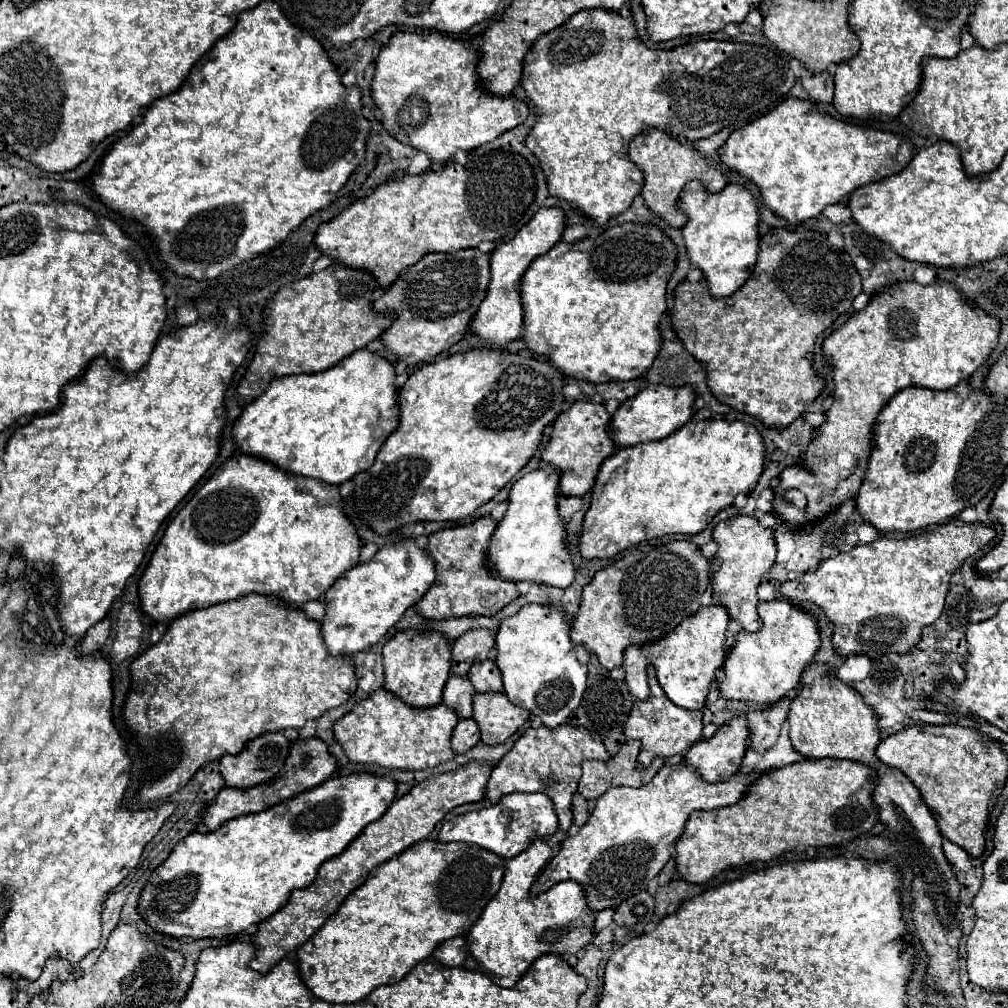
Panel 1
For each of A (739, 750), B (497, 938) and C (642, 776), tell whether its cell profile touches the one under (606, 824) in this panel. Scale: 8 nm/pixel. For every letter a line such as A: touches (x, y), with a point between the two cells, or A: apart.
A: touches (702, 779)
B: touches (541, 872)
C: touches (631, 786)

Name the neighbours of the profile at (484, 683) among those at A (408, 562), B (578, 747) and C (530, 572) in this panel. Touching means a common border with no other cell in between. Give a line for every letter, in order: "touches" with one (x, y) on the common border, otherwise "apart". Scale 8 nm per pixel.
A: apart
B: apart
C: apart

